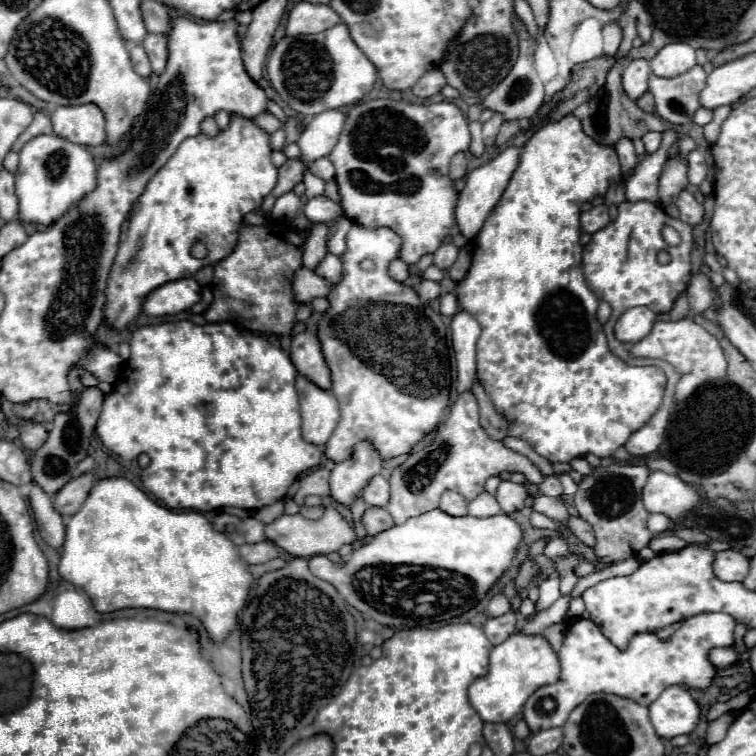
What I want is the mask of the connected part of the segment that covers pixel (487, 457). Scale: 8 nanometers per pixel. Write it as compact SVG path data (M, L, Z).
M463 392L451 406L447 420L437 432L437 438L423 450L413 452L401 466L393 468L389 478L391 498L387 510L395 524L403 524L407 518L439 508L439 498L445 490L457 490L467 500L473 500L483 492L485 480L489 476L499 476L505 470L525 474L531 484L539 484L543 480L543 474L529 462L527 456L507 448L501 440L493 440L485 432L479 422L479 404L475 394Z

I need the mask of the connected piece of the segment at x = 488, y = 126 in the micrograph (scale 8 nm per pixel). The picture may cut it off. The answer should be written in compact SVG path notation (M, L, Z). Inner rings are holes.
M493 112L491 120L487 120L483 124L483 142L485 142L485 146L495 144L495 138L497 138L497 132L499 132L501 122L503 122L503 116L499 112Z

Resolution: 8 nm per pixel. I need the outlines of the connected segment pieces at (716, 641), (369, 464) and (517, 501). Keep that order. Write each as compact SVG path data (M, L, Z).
M703 612L687 618L681 628L669 636L669 640L661 640L653 632L641 632L629 640L625 650L619 650L609 638L605 638L591 618L575 618L569 624L563 646L557 652L561 664L559 680L539 688L525 702L523 718L529 730L537 732L543 728L563 726L571 710L575 710L587 696L595 692L615 694L641 706L649 706L661 694L661 690L673 684L705 690L711 686L717 674L717 668L709 660L709 652L713 648L733 646L733 630L735 620L729 614Z
M369 440L357 442L353 446L351 458L337 462L331 470L331 498L349 506L353 498L363 490L365 482L369 482L369 478L373 478L373 474L379 474L381 470L383 458L375 450L375 446Z
M503 480L497 488L497 494L495 494L501 510L505 514L511 514L511 512L517 512L525 506L525 498L527 498L527 488L523 484L515 484L511 480Z

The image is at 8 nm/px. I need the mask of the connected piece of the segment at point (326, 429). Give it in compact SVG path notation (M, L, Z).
M303 374L295 380L301 398L301 418L303 418L303 438L317 446L323 446L339 422L337 398L313 384Z

